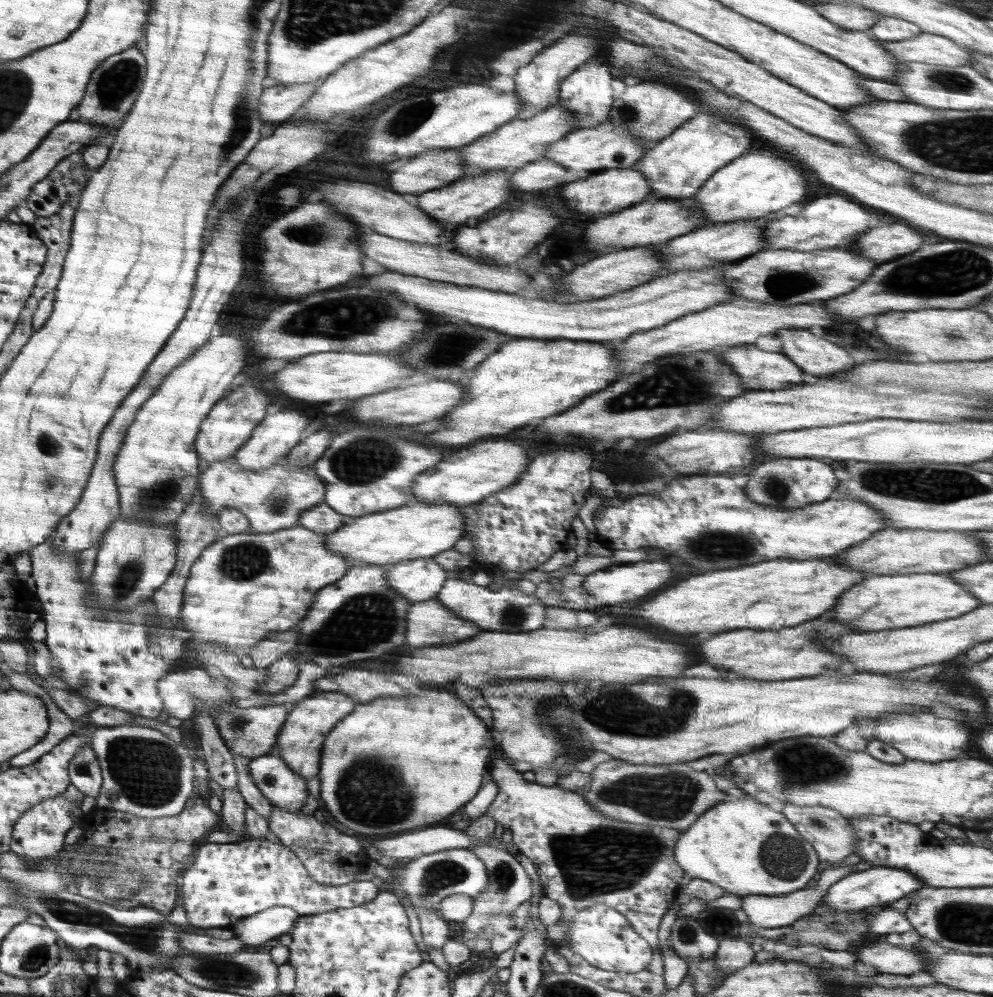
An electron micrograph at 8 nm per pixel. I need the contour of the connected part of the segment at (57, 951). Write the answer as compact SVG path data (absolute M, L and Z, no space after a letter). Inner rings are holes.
M28 921L22 922L22 926L14 927L4 941L1 970L15 978L26 978L31 981L43 979L62 958L63 949L58 944L60 937L60 933L48 925L39 926Z

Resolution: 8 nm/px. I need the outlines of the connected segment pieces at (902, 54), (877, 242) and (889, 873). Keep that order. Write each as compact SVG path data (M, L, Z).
M922 32L906 40L881 41L902 63L916 62L938 66L970 66L970 49L950 37Z
M904 224L882 226L864 234L858 242L858 253L862 257L872 258L879 263L892 261L898 256L916 253L924 245L924 236Z
M877 866L867 870L856 871L848 874L844 878L835 882L827 890L821 903L826 903L830 909L834 911L856 911L864 910L864 908L879 909L880 906L885 907L888 903L893 903L906 894L924 888L924 882L920 882L918 876L906 872L906 870L896 870L894 867Z

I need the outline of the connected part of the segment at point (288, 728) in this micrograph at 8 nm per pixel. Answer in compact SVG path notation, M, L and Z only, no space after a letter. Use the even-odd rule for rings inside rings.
M324 692L324 694L308 696L308 698L304 698L304 700L295 703L294 714L289 715L289 720L285 723L281 734L278 734L277 737L278 752L281 758L287 763L287 766L296 771L298 775L302 775L302 777L312 778L318 775L321 770L321 758L326 737L346 717L349 717L348 714L354 710L354 706L356 706L356 700L351 698L351 696L346 696L346 694L340 694L340 692Z

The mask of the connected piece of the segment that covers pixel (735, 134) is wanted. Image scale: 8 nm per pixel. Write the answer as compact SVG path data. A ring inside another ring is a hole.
M702 112L698 114L698 118L686 122L686 126L674 130L668 138L652 145L632 168L644 173L656 198L690 198L692 194L696 196L698 189L716 173L716 170L724 168L728 162L748 152L750 144L752 134L748 129L738 128L736 124L730 124L718 118L716 114Z

